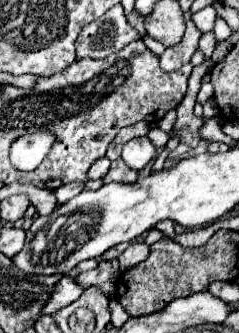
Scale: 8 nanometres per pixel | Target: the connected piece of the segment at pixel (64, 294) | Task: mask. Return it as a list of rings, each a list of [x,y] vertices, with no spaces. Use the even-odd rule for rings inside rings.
[[[63,276],[63,280],[59,280],[59,284],[55,284],[55,292],[51,292],[51,300],[47,300],[47,304],[43,306],[41,314],[53,314],[53,312],[65,308],[81,292],[83,292],[83,288],[75,284],[73,276]]]

